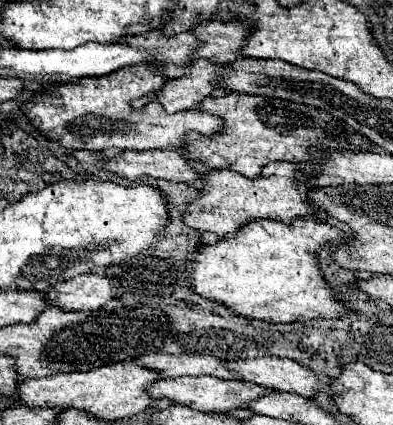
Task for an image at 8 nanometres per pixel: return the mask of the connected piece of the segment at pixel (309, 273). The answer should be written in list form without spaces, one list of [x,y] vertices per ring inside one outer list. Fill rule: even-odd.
[[[299,217],[291,225],[279,219],[251,221],[235,235],[215,245],[203,245],[193,257],[193,291],[229,305],[239,315],[271,323],[349,317],[351,309],[337,299],[315,255],[323,245],[341,239],[343,231],[313,217]]]

